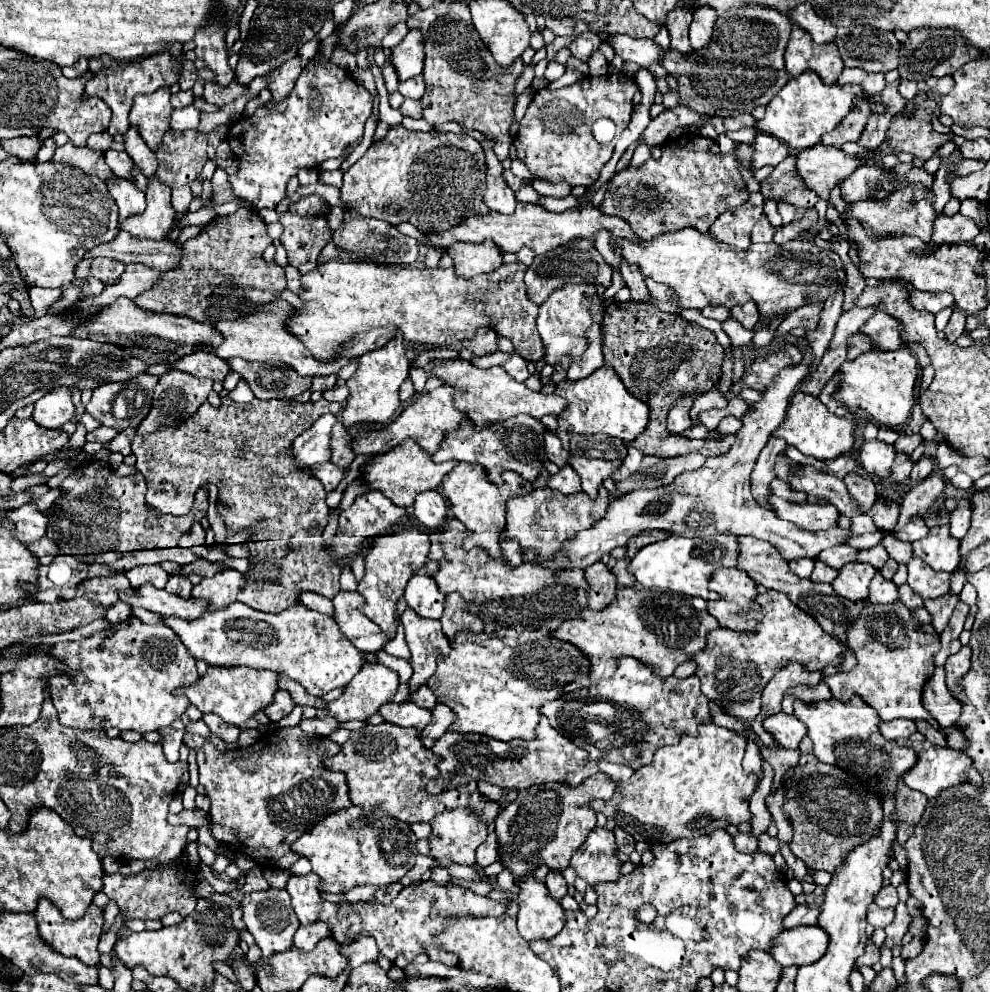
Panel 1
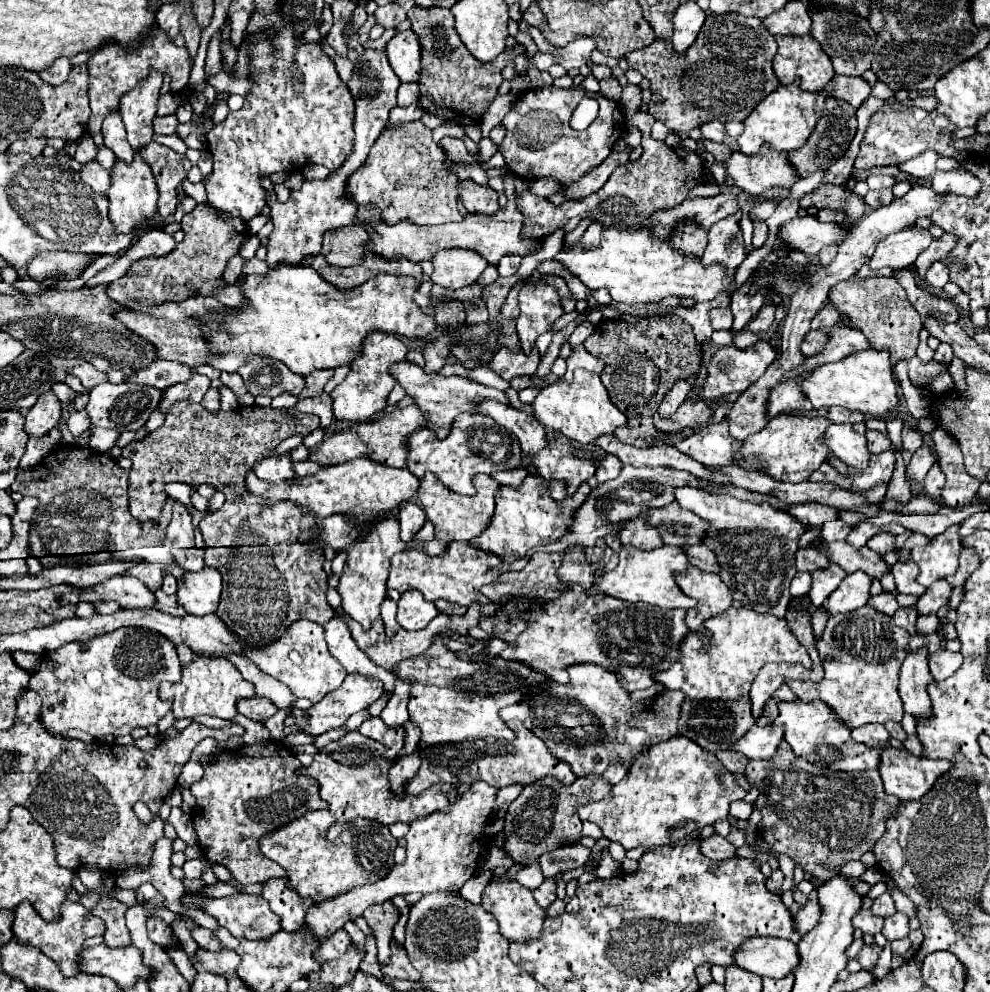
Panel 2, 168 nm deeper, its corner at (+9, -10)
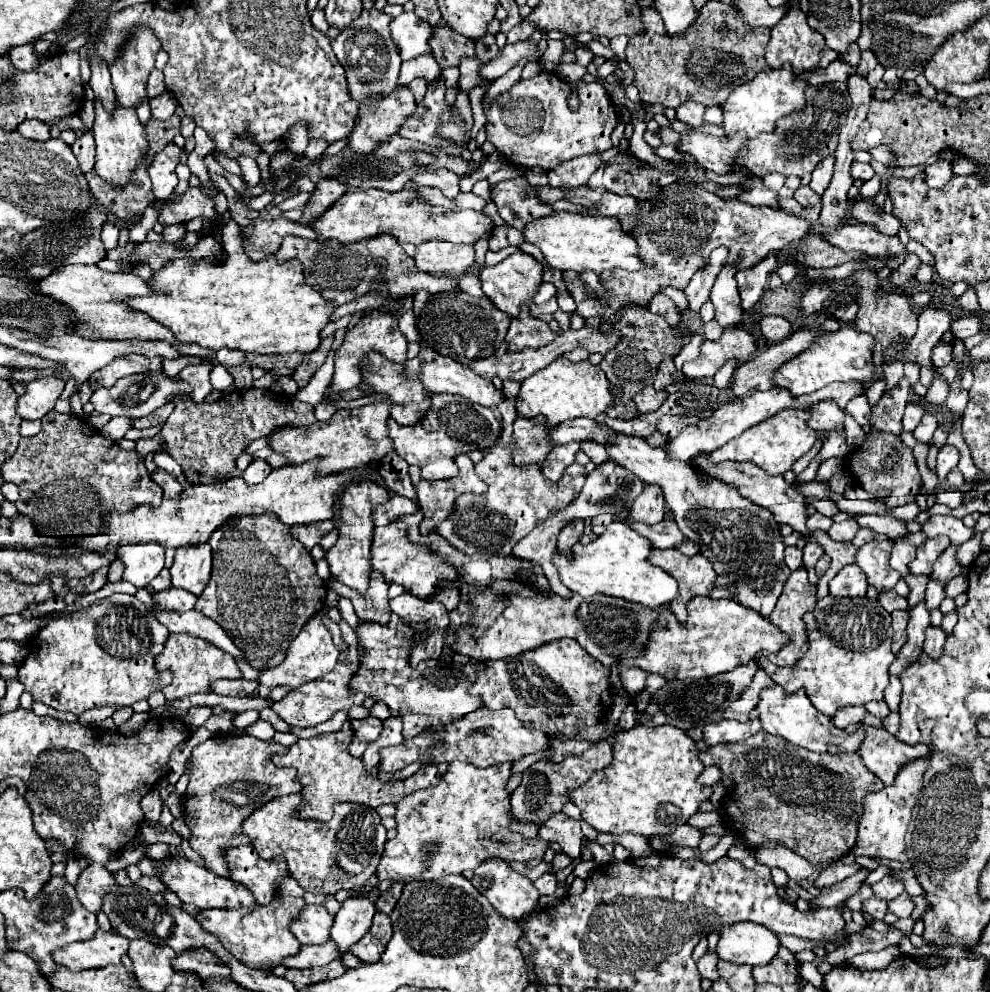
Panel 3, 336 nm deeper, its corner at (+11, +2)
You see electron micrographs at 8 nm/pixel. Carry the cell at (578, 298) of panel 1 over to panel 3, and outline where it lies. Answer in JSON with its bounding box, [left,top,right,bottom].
[479,252,543,318]

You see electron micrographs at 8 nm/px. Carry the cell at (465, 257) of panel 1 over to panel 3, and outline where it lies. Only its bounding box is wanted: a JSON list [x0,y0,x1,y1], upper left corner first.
[415,240,475,276]

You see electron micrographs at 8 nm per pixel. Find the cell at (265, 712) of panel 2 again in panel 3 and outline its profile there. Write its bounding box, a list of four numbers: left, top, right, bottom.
[211,678,259,696]

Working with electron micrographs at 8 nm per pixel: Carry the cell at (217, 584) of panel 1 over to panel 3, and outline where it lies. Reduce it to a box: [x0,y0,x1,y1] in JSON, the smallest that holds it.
[171,544,211,596]

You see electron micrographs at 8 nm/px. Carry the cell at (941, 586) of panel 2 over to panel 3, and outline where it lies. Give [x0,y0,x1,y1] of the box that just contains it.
[931,544,963,584]

